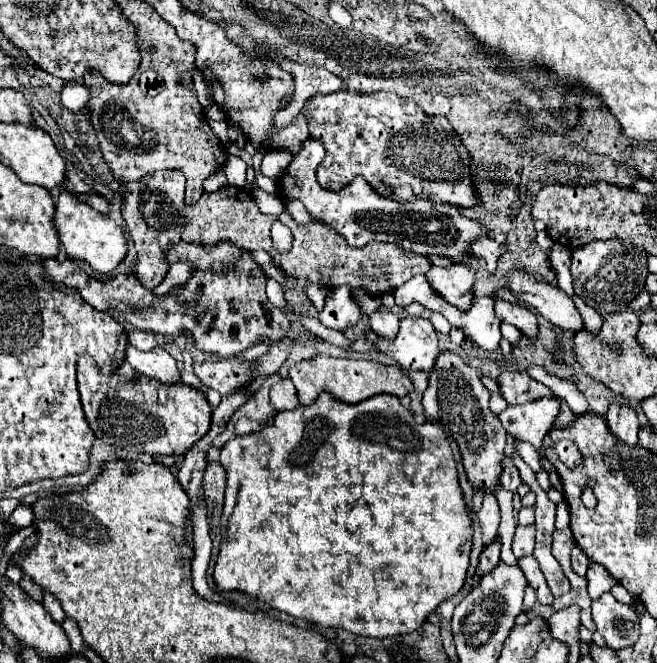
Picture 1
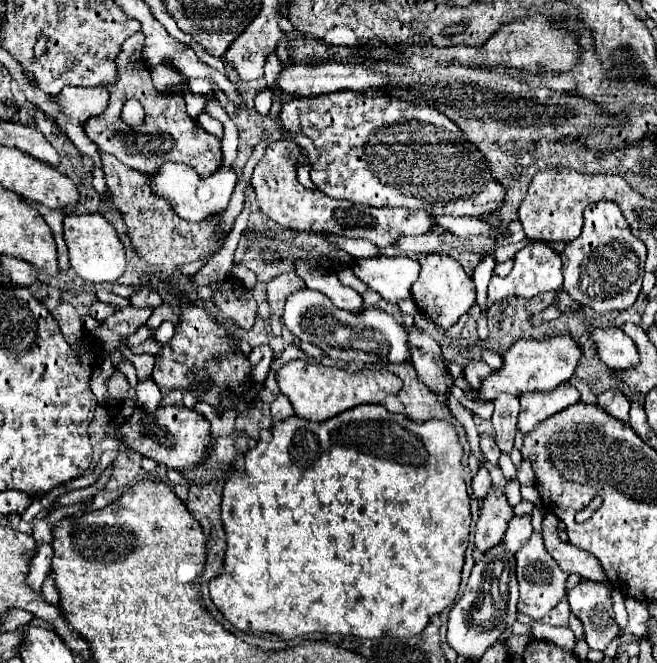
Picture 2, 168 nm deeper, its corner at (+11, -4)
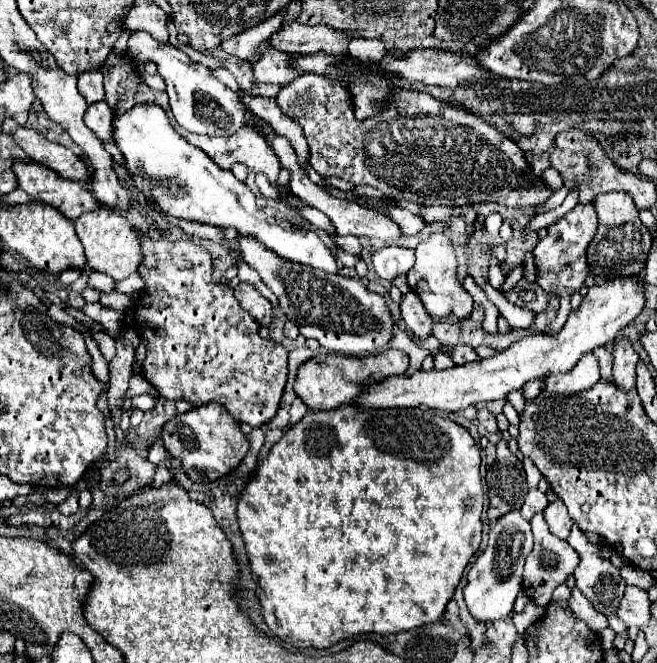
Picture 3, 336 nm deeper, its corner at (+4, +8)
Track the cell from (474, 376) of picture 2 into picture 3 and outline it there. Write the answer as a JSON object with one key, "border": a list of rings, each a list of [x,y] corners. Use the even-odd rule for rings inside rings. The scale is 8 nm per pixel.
{"border":[[[463,344],[455,346],[453,352],[451,352],[451,356],[453,356],[453,360],[455,360],[457,364],[467,364],[467,362],[481,360],[481,356],[475,352],[475,348],[471,348],[471,346],[463,346]]]}

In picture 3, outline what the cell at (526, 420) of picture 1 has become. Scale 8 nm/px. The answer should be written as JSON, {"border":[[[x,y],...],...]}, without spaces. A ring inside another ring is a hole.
{"border":[[[587,354],[583,356],[583,360],[579,360],[579,364],[575,364],[571,372],[563,376],[549,376],[545,380],[541,394],[569,396],[569,394],[583,392],[585,388],[591,388],[597,382],[599,382],[599,362],[593,354]]]}

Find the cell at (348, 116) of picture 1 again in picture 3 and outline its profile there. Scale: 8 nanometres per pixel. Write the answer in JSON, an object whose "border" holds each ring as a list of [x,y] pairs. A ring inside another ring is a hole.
{"border":[[[303,74],[299,80],[285,84],[277,94],[277,104],[283,114],[297,120],[311,150],[311,166],[321,176],[337,176],[355,186],[373,186],[385,196],[395,200],[411,200],[423,206],[463,206],[479,202],[495,202],[501,206],[531,208],[545,202],[551,192],[545,188],[539,176],[529,168],[521,148],[479,116],[459,108],[451,102],[439,100],[427,92],[395,90],[387,96],[387,106],[379,114],[357,120],[353,108],[353,94],[349,84],[315,74]]]}

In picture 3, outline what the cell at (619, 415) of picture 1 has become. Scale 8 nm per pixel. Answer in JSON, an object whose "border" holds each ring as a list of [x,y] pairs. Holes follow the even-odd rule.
{"border":[[[619,340],[617,342],[617,350],[613,350],[613,384],[623,390],[623,392],[631,392],[635,390],[635,366],[639,362],[637,352],[631,348],[631,344],[627,340]]]}

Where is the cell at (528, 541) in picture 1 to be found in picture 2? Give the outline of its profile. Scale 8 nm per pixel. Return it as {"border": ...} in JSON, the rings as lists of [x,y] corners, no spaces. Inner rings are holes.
{"border":[[[530,514],[524,516],[514,516],[508,524],[508,530],[504,534],[504,544],[510,552],[520,550],[520,546],[530,538],[532,534],[532,524],[530,524]]]}

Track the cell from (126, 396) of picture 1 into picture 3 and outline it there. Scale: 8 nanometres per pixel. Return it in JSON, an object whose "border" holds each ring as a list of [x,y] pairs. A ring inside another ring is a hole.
{"border":[[[213,402],[197,406],[183,414],[175,414],[161,426],[161,440],[173,458],[181,458],[183,470],[195,482],[213,482],[225,476],[237,468],[237,464],[247,454],[247,438],[239,430],[237,420],[225,412],[221,404]]]}

